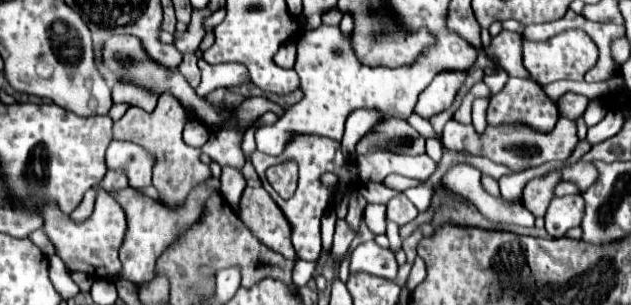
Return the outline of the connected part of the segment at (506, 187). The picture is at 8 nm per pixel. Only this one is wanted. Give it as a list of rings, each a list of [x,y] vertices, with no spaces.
[[[549,161],[541,167],[533,167],[529,171],[521,171],[521,173],[513,173],[513,175],[505,175],[499,179],[499,189],[501,189],[501,195],[505,199],[511,199],[511,201],[519,201],[519,195],[523,193],[523,187],[529,179],[537,177],[537,175],[543,175],[547,171],[553,171],[555,165],[561,165],[561,161]]]

